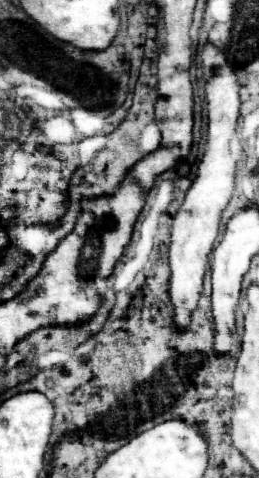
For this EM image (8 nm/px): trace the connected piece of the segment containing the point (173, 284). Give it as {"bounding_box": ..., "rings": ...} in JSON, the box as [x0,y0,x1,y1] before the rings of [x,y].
{"bounding_box":[170,45,240,327],"rings":[[[206,45],[202,51],[202,65],[206,77],[206,101],[208,101],[208,141],[202,163],[198,165],[198,175],[186,193],[186,199],[172,223],[172,243],[170,243],[170,297],[176,307],[174,323],[176,327],[188,327],[190,313],[196,309],[202,291],[202,279],[208,265],[208,255],[218,235],[220,217],[228,205],[234,191],[236,163],[240,145],[236,143],[236,121],[240,115],[240,83],[226,63],[222,51]]]}

